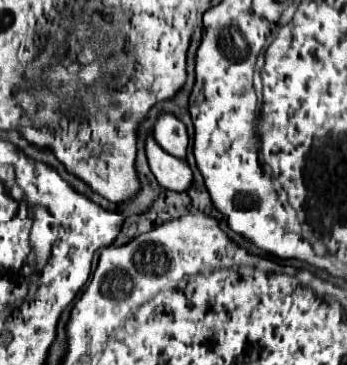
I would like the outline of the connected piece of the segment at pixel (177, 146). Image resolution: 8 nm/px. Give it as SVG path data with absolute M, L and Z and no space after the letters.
M161 114L155 124L155 142L171 156L185 160L189 136L187 128L173 114Z

